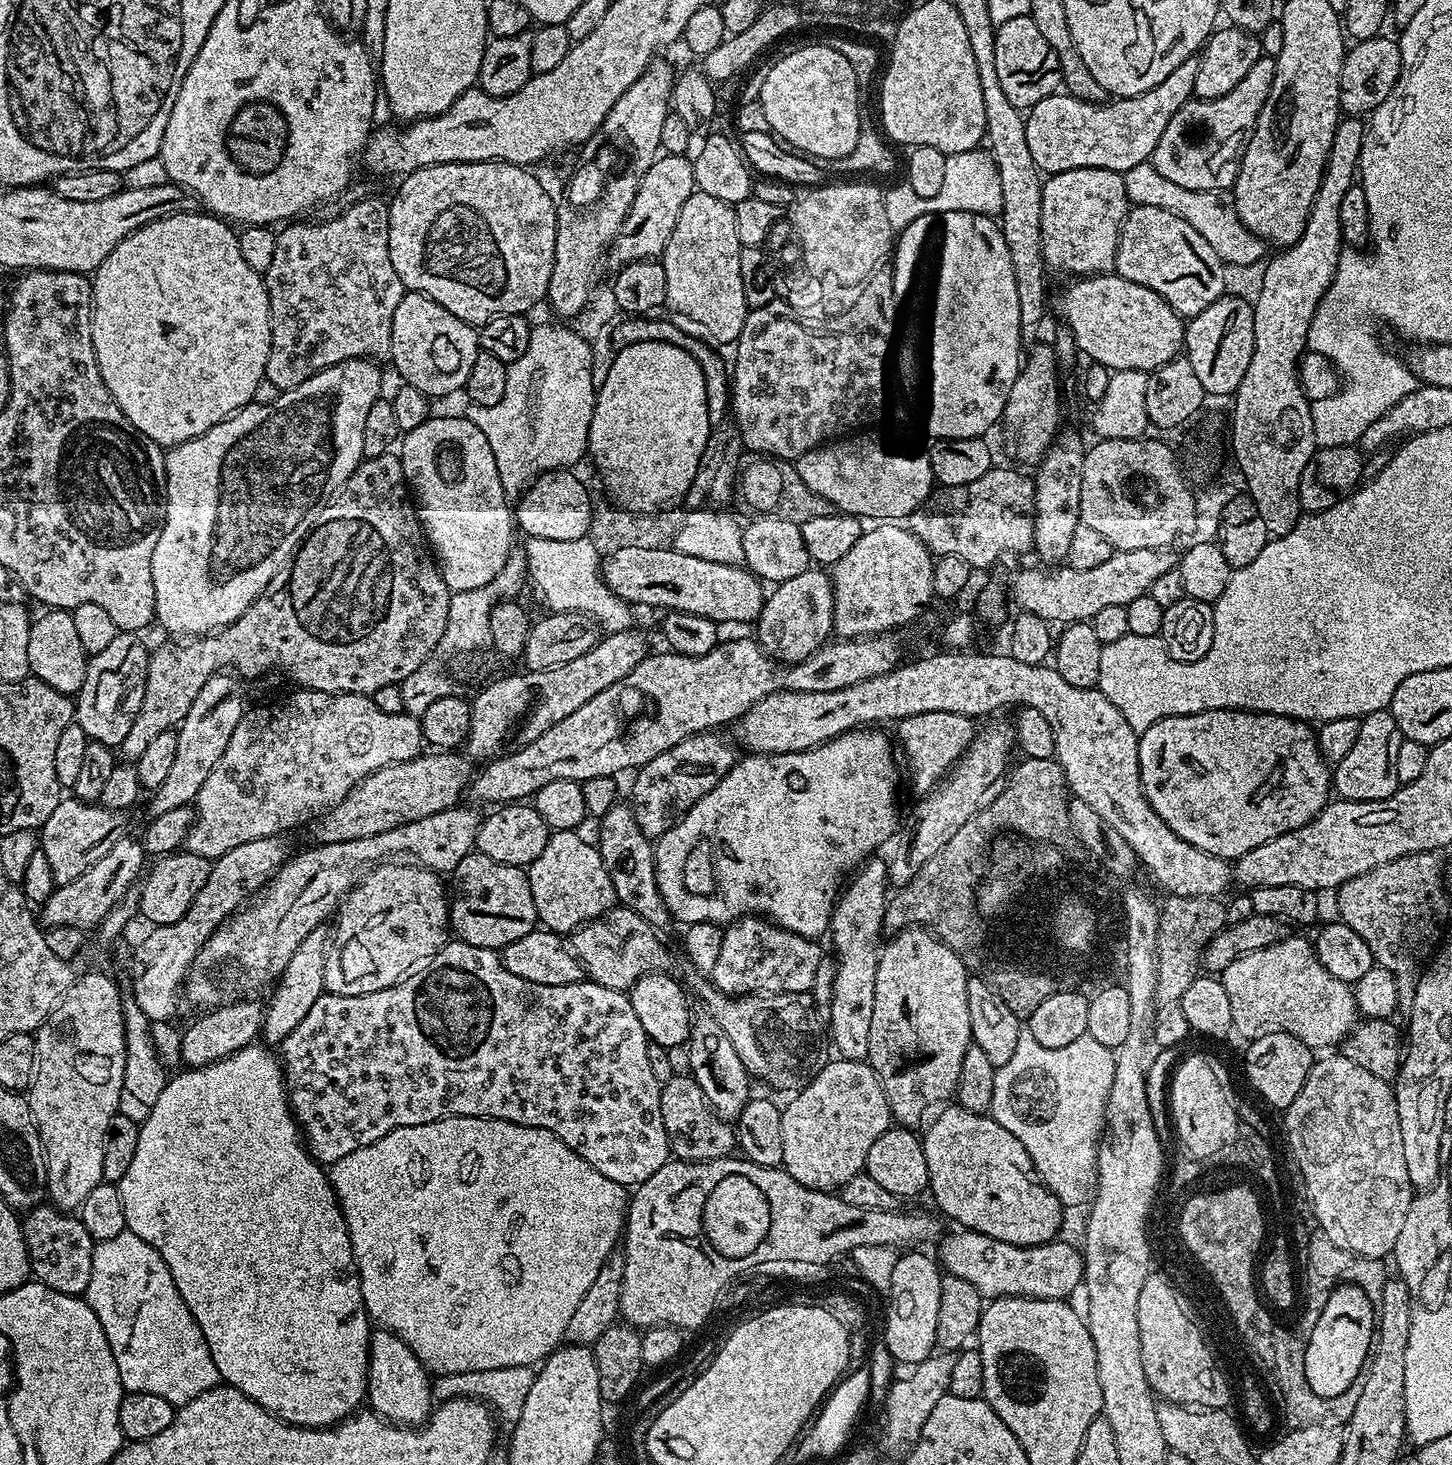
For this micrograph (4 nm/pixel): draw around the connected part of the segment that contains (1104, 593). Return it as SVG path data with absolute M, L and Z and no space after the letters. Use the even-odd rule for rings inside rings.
M1171 547L1113 551L1112 556L1094 566L1094 570L1074 570L1067 566L1051 570L1044 566L1024 568L1013 578L1010 596L1019 611L1038 614L1038 618L1060 623L1060 626L1090 622L1105 606L1126 605L1134 602L1134 598L1147 596L1160 575L1177 567L1178 556L1172 551Z

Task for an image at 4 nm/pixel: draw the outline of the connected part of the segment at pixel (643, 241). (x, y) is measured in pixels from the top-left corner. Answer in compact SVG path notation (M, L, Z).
M661 155L650 166L650 170L646 170L642 186L638 186L638 194L626 214L624 227L620 235L612 241L611 259L616 259L617 265L623 266L629 264L631 260L663 257L666 242L670 242L670 234L674 234L680 208L686 202L686 198L690 198L695 188L692 160L687 155Z

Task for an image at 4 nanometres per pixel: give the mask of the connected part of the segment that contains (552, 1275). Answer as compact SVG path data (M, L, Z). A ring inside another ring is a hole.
M451 1116L422 1126L395 1128L390 1134L378 1138L378 1142L362 1146L362 1150L354 1150L354 1154L346 1154L346 1158L338 1158L327 1173L350 1234L369 1321L402 1338L429 1373L436 1376L536 1366L547 1360L549 1354L561 1347L570 1317L578 1302L582 1302L586 1290L590 1290L594 1278L598 1278L598 1270L602 1270L608 1257L617 1251L630 1199L625 1185L614 1182L614 1178L606 1178L606 1174L598 1174L586 1158L574 1154L574 1150L550 1130L505 1120L489 1120L487 1116Z

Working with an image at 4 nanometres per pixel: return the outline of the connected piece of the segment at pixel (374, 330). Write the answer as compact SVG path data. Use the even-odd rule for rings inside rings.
M365 198L349 205L333 220L320 220L317 224L292 222L276 232L270 270L262 273L264 289L268 291L272 331L264 379L274 382L281 390L298 386L306 378L343 360L371 358L380 362L392 351L394 310L398 310L398 302L402 302L406 289L390 262L388 204Z

